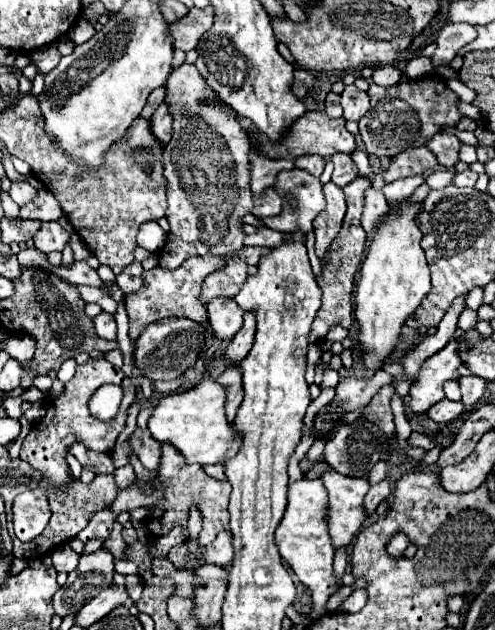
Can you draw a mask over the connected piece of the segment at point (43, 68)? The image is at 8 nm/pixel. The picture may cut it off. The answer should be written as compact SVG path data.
M51 43L51 45L45 45L45 47L37 49L37 51L33 51L33 53L31 53L31 59L33 59L33 63L37 65L37 69L39 69L41 73L49 73L49 71L59 63L61 55L59 55L59 51L57 51L57 45Z

